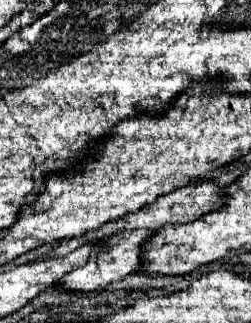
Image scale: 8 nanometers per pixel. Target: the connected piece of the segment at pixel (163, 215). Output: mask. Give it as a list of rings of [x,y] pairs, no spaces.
[[[202,182],[202,184],[188,184],[188,186],[182,186],[182,188],[176,188],[172,190],[170,194],[166,196],[158,196],[154,200],[154,204],[146,204],[142,206],[138,212],[130,214],[130,216],[122,216],[122,220],[114,220],[114,222],[106,222],[102,224],[100,228],[96,230],[90,230],[90,232],[84,232],[82,236],[78,238],[70,238],[62,244],[58,244],[50,256],[58,258],[58,256],[68,256],[70,252],[74,252],[76,248],[80,248],[82,244],[88,244],[88,242],[96,242],[96,240],[102,240],[102,238],[108,238],[116,232],[124,232],[124,230],[138,230],[138,228],[146,228],[146,230],[160,230],[162,226],[166,224],[186,224],[186,222],[194,222],[198,220],[200,216],[204,216],[206,212],[212,212],[216,208],[220,208],[220,202],[224,200],[222,196],[222,188],[216,184],[216,182]]]

